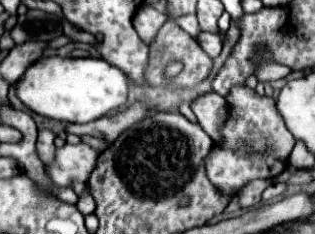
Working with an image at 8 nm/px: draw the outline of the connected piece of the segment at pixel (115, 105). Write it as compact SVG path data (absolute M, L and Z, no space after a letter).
M58 55L42 57L24 71L20 81L16 81L16 97L30 111L68 123L90 123L98 117L104 117L124 107L126 95L128 95L126 75L118 67L96 57L86 59Z

